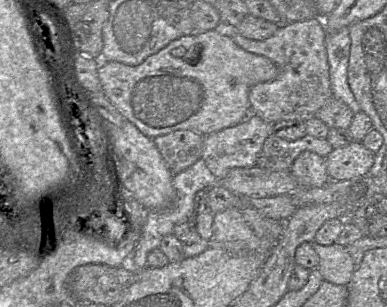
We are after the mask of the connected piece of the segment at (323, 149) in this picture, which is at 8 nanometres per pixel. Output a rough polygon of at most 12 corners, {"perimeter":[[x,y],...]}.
{"perimeter":[[272,133],[255,166],[290,171],[301,153],[326,158],[327,139],[305,135],[288,141]]}

